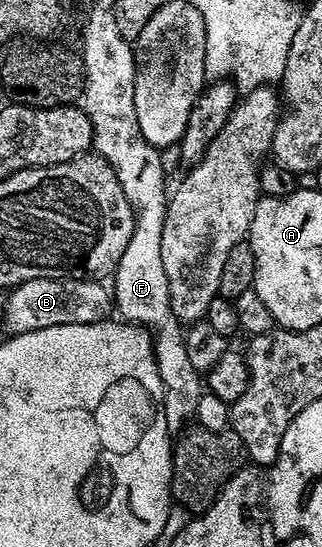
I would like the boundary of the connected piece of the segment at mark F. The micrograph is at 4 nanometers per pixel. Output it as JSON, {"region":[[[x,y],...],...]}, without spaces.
{"region":[[[98,16],[94,24],[84,24],[83,33],[80,55],[82,63],[89,68],[80,104],[92,122],[92,148],[112,166],[128,202],[134,207],[132,238],[128,238],[128,246],[124,246],[124,254],[112,273],[112,304],[116,312],[118,308],[117,315],[123,321],[139,324],[153,333],[155,362],[162,383],[164,418],[171,431],[178,432],[197,417],[194,415],[198,412],[198,406],[203,403],[204,380],[188,360],[188,351],[185,350],[186,332],[173,314],[169,280],[164,272],[162,239],[168,188],[166,192],[166,172],[162,169],[163,153],[153,148],[144,134],[140,134],[140,122],[136,122],[135,49],[131,41],[125,40],[116,24],[106,20],[106,16]]]}

